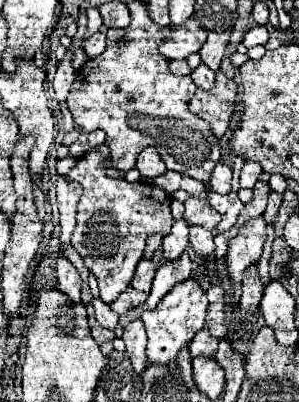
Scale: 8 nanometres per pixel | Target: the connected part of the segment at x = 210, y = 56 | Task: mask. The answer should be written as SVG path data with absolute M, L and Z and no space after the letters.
M209 32L207 42L205 42L203 48L199 50L203 64L207 64L211 70L217 72L217 70L219 70L219 64L221 64L221 58L225 56L227 44L229 44L229 34L227 34L227 32L221 32L221 34Z

